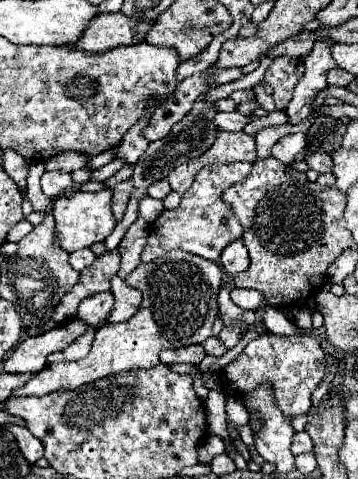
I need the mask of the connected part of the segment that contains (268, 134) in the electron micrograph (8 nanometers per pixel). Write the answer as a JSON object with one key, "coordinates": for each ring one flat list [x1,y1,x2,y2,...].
{"coordinates":[[311,112,309,118,303,120,303,122,299,122,299,124,281,124,281,126,263,128,263,130,259,132,259,136,255,136,255,142,257,142,257,156,259,156,259,158,271,156,271,148,273,148,273,144,275,144,281,136,291,134,291,132,307,132,313,122,315,122,315,112]]}

